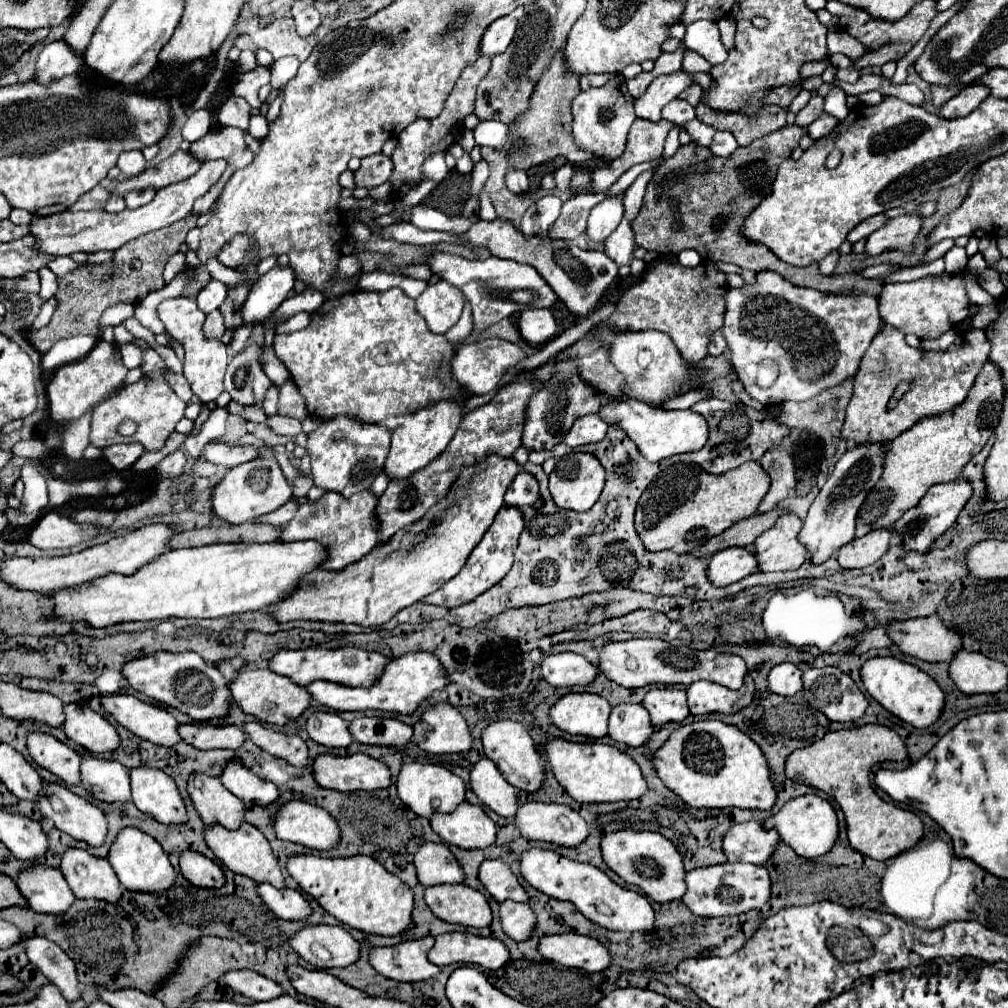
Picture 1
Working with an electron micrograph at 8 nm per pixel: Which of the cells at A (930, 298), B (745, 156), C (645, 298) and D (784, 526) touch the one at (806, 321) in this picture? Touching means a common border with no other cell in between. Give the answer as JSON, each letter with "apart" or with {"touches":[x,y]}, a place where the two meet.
{"A":{"touches":[878,310]},"B":{"touches":[816,288]},"C":{"touches":[724,308]},"D":"apart"}

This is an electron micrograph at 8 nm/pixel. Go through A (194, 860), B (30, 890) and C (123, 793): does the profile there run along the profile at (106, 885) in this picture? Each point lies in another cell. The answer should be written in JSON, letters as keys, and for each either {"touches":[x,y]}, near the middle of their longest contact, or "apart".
{"A":"apart","B":{"touches":[67,883]},"C":"apart"}

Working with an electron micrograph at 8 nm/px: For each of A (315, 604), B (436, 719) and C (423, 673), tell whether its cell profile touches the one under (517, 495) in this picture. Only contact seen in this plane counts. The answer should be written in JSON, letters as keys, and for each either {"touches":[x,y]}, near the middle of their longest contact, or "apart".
{"A":{"touches":[508,487]},"B":"apart","C":"apart"}

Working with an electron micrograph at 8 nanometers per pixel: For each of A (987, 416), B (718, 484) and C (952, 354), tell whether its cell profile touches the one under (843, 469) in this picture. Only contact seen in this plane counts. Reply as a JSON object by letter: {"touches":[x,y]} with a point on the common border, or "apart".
{"A":{"touches":[870,489]},"B":"apart","C":{"touches":[869,443]}}

